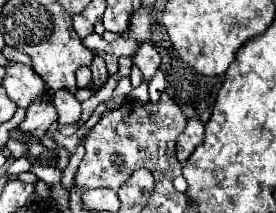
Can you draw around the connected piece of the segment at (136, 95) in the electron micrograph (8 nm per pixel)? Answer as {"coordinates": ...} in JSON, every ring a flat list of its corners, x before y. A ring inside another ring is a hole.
{"coordinates":[[143,80,142,83,132,90,130,93,130,97,132,101,136,101,136,103,140,103,141,105,146,104,150,98,148,94,148,85,149,82]]}

